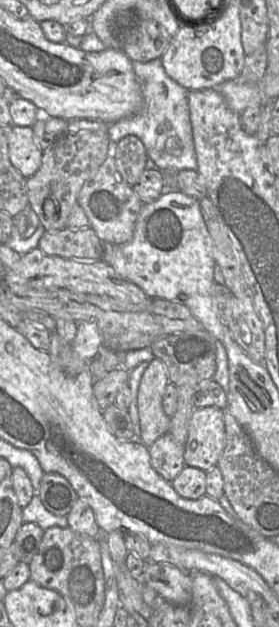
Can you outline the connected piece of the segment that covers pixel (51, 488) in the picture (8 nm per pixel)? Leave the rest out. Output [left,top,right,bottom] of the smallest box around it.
[38,473,79,516]

